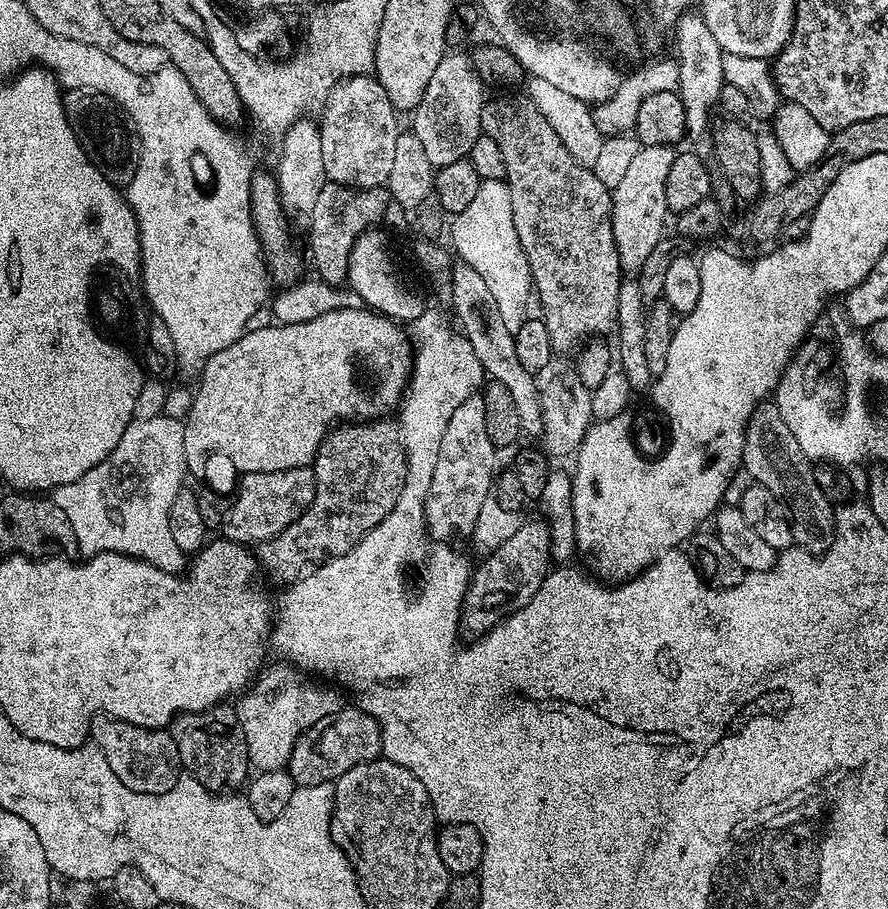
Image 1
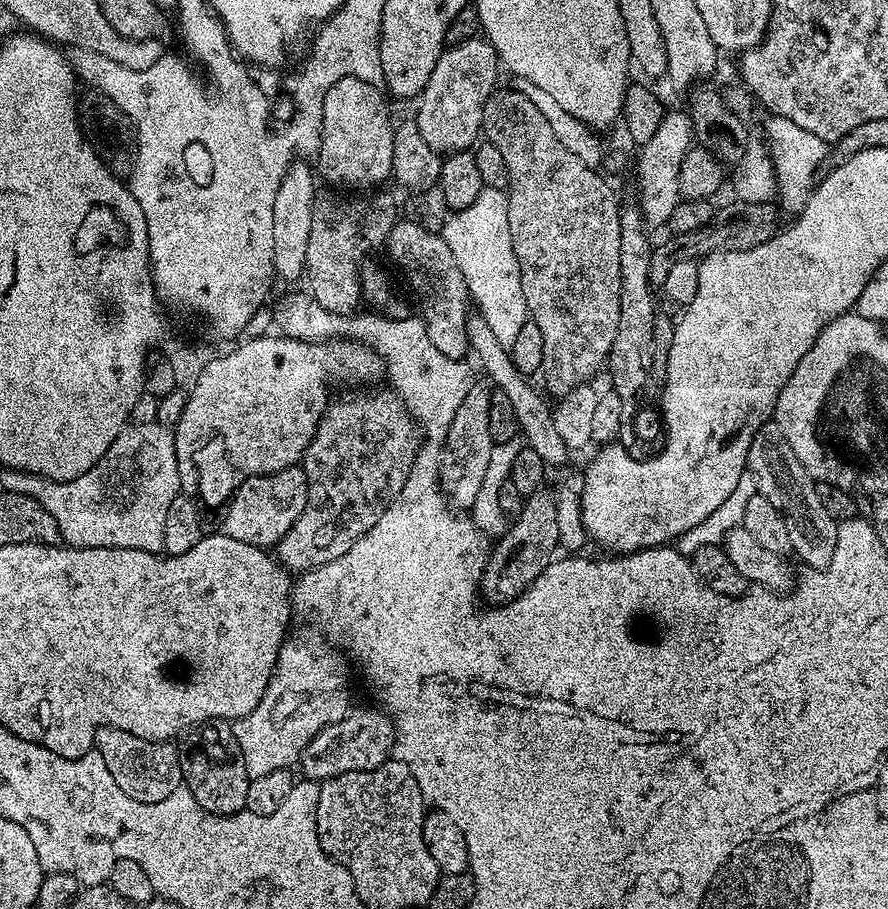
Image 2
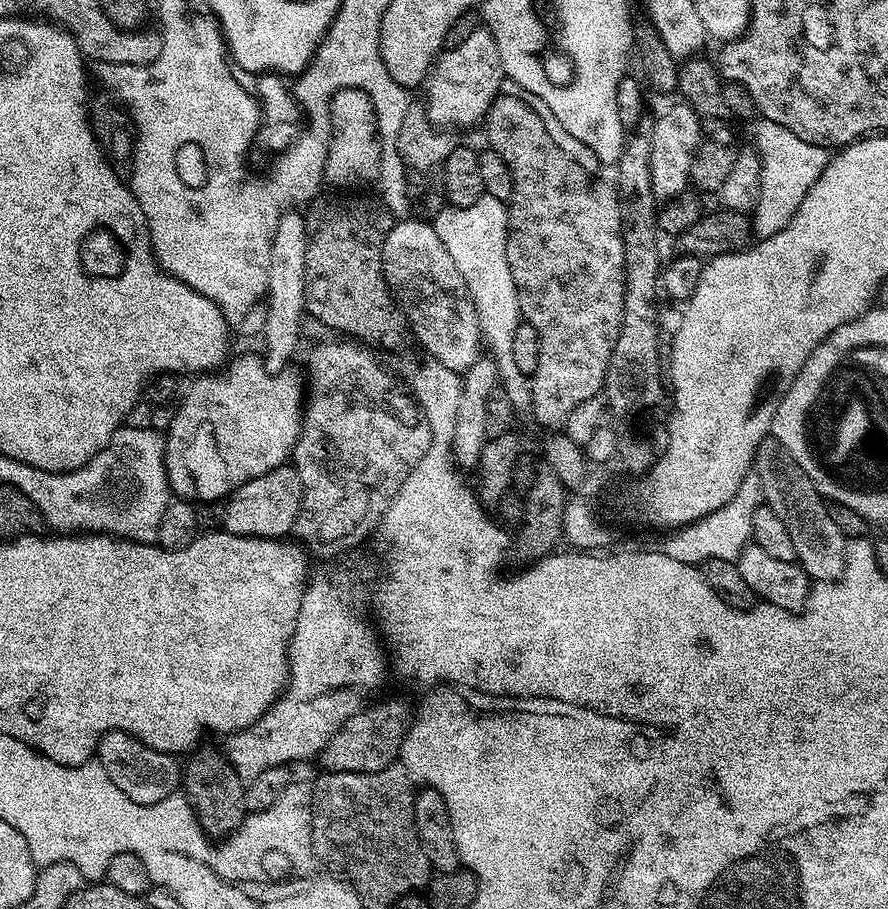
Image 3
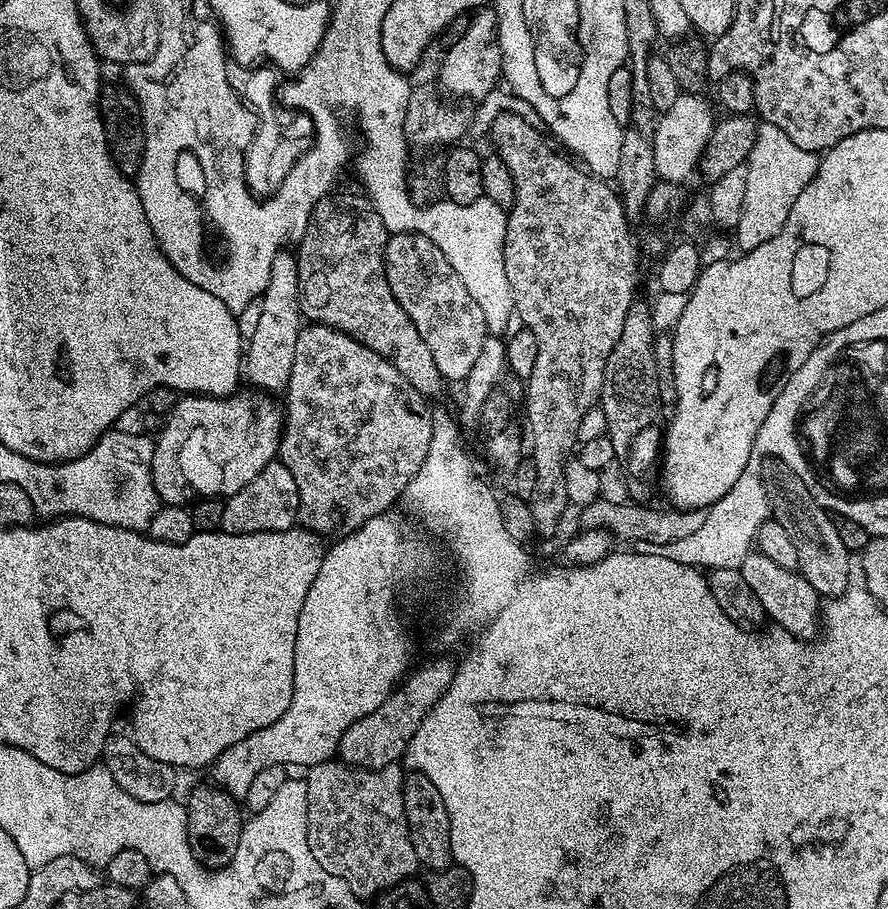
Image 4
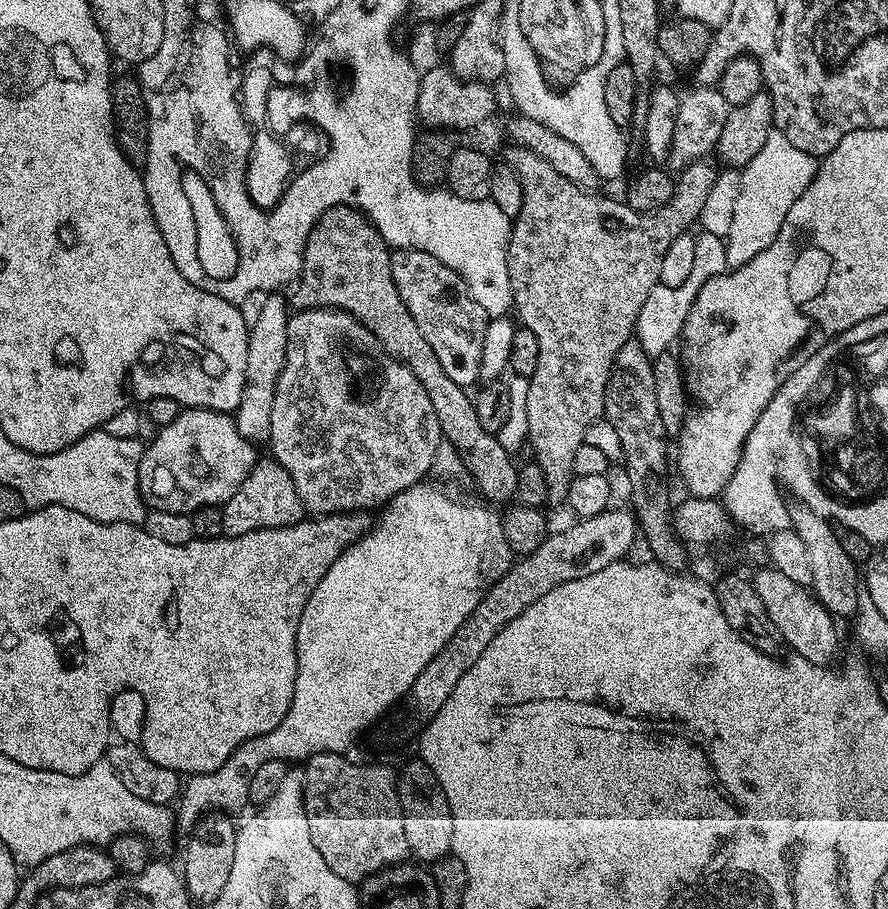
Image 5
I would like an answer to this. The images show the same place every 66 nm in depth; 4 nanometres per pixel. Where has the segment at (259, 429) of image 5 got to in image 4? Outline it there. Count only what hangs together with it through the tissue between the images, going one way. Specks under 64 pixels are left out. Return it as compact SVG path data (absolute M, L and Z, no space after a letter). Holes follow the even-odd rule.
M282 250L274 258L274 266L270 268L270 282L263 296L258 301L260 313L256 316L256 325L252 328L252 341L246 344L246 380L256 388L265 388L268 392L287 389L290 370L294 366L294 346L298 346L298 334L302 327L300 310L300 279L295 255L288 250Z

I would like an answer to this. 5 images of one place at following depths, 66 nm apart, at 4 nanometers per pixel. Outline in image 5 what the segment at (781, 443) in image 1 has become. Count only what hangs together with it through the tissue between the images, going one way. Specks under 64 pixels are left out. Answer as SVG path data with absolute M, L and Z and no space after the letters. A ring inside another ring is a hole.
M796 506L791 509L790 526L796 531L798 538L802 538L806 554L810 558L810 571L813 575L810 588L815 599L833 617L852 618L862 603L862 576L859 571L856 573L857 561L848 557L846 550L842 550L836 537L836 528L828 524L831 523L825 517L814 514L806 507Z

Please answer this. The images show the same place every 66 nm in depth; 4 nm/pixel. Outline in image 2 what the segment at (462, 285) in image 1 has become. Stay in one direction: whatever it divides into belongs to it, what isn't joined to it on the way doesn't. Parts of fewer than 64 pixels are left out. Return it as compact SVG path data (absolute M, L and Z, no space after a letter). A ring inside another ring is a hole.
M472 314L468 317L468 347L471 355L473 357L476 355L477 362L484 367L485 374L489 376L487 379L495 385L499 392L506 394L506 398L510 398L510 406L514 406L514 418L518 418L520 432L528 439L525 440L527 447L532 448L534 454L538 454L538 458L544 460L545 465L566 463L570 450L566 442L562 442L562 438L558 435L558 428L554 426L553 405L547 404L532 389L533 381L517 370L512 361L511 351L504 348L502 342L498 342L498 338L494 338L490 326L486 326L486 318L482 318L479 314Z

